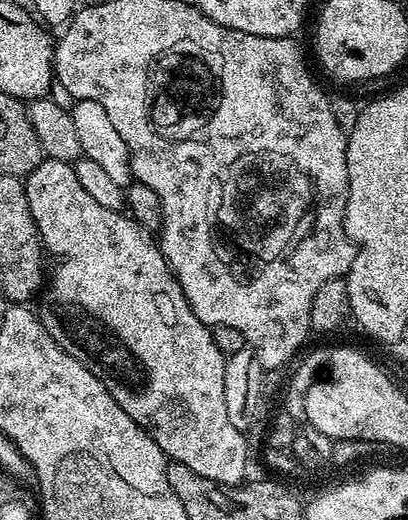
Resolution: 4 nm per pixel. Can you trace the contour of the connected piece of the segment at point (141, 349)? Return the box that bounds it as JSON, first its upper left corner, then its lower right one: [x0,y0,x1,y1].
[24,158,247,486]

